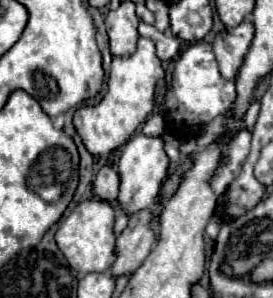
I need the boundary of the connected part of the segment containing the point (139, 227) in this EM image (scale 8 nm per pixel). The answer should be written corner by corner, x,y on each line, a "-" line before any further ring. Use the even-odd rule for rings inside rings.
150,210
142,212
142,216
134,216
128,222
126,230
118,236
114,248
114,264
110,268
110,276
116,280
120,276
130,276
140,268
140,264
150,254
156,242
154,232
150,230

